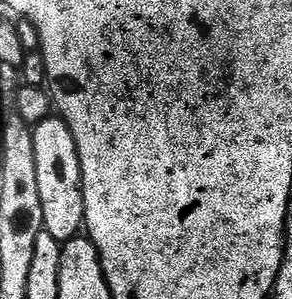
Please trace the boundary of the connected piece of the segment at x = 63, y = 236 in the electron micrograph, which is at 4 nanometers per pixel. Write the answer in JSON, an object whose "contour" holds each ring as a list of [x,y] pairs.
{"contour":[[[52,115],[43,120],[41,124],[34,126],[31,138],[33,139],[33,159],[37,159],[37,192],[41,195],[43,232],[53,235],[53,239],[57,239],[61,243],[73,239],[74,237],[78,237],[85,229],[83,224],[83,220],[85,219],[85,199],[83,198],[83,180],[81,179],[81,159],[77,155],[77,143],[73,143],[73,131],[69,131],[67,124],[64,123],[58,115]]]}

